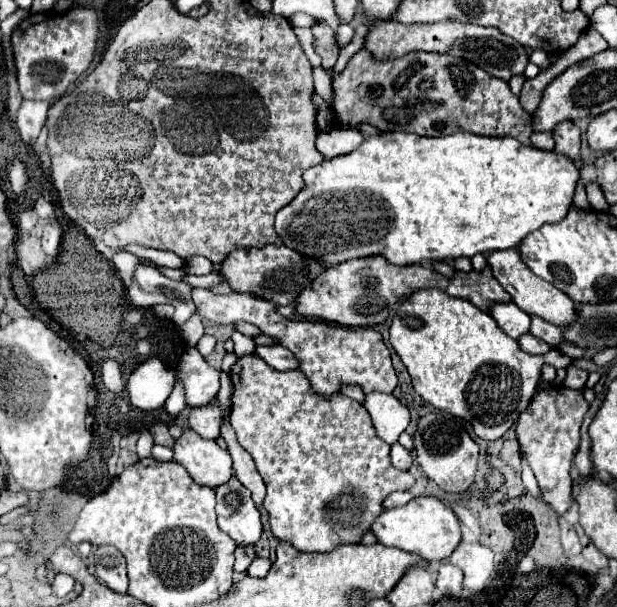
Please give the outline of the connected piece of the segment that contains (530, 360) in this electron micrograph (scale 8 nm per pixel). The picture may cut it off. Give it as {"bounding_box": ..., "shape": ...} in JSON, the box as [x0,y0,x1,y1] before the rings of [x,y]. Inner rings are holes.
{"bounding_box":[389,289,571,441],"shape":[[[421,289],[409,295],[399,305],[393,317],[389,329],[389,341],[395,353],[401,357],[403,365],[407,367],[413,381],[413,389],[435,409],[447,411],[455,417],[469,421],[475,433],[485,441],[501,439],[503,433],[517,423],[519,415],[523,413],[523,409],[527,409],[537,391],[543,365],[553,365],[553,367],[571,365],[571,359],[559,353],[557,349],[551,349],[547,355],[529,355],[521,351],[519,343],[507,337],[495,325],[495,319],[489,313],[479,311],[473,303],[451,297],[441,289]]]}

